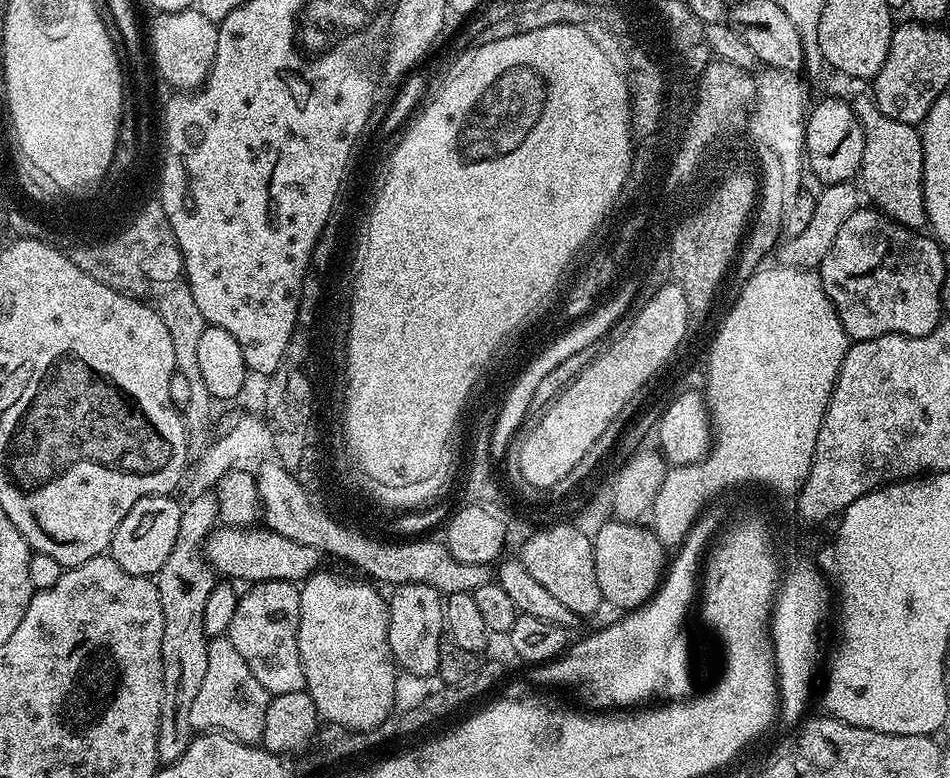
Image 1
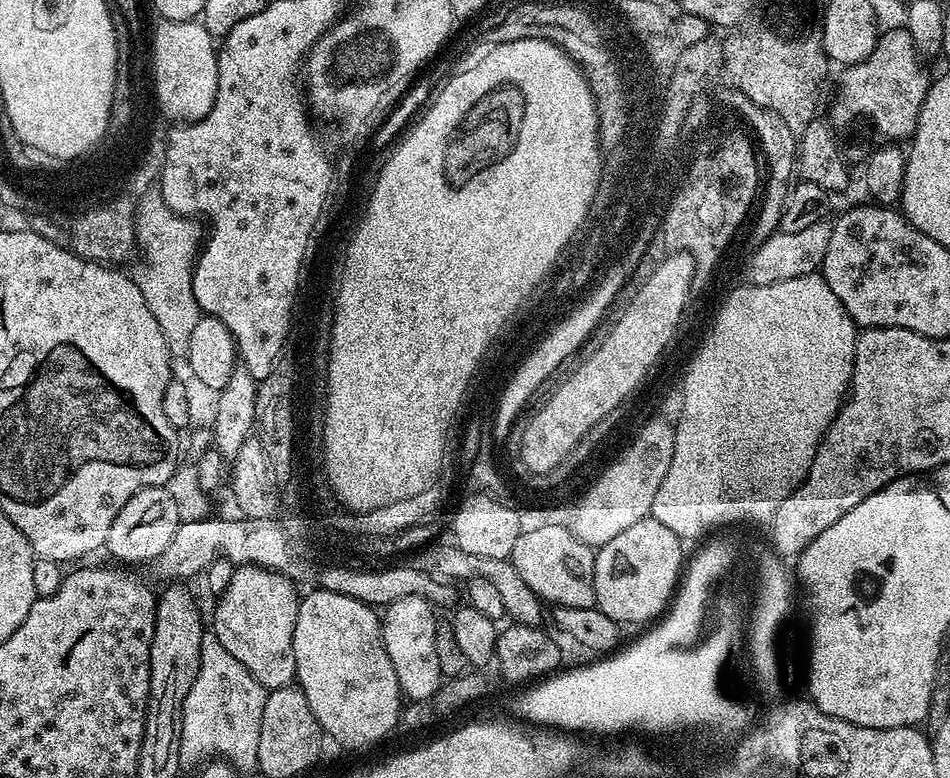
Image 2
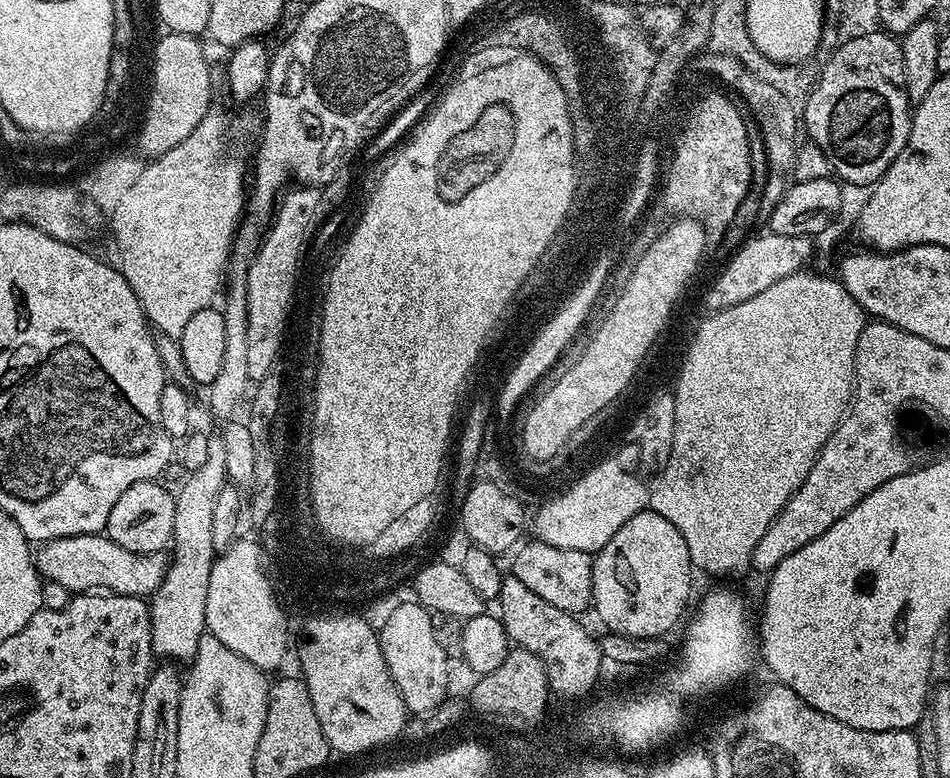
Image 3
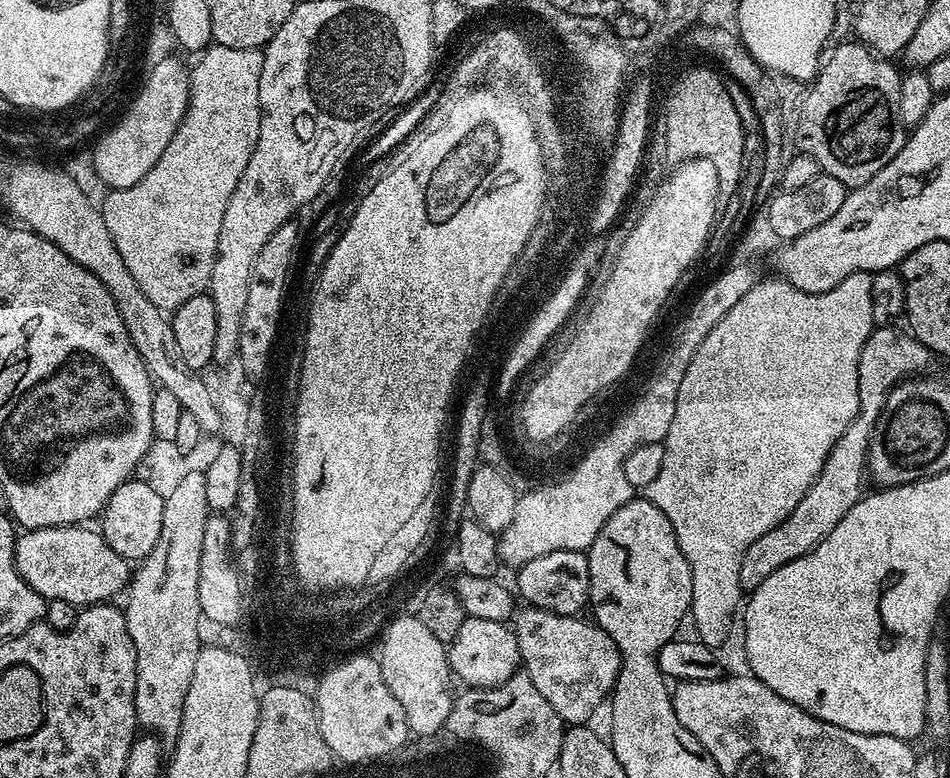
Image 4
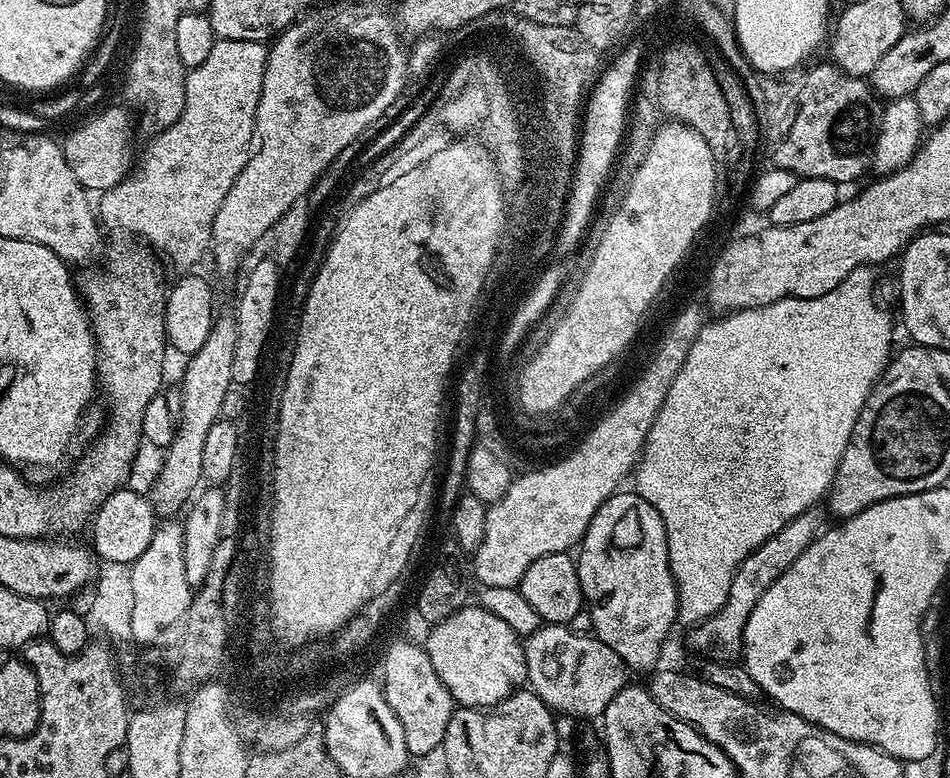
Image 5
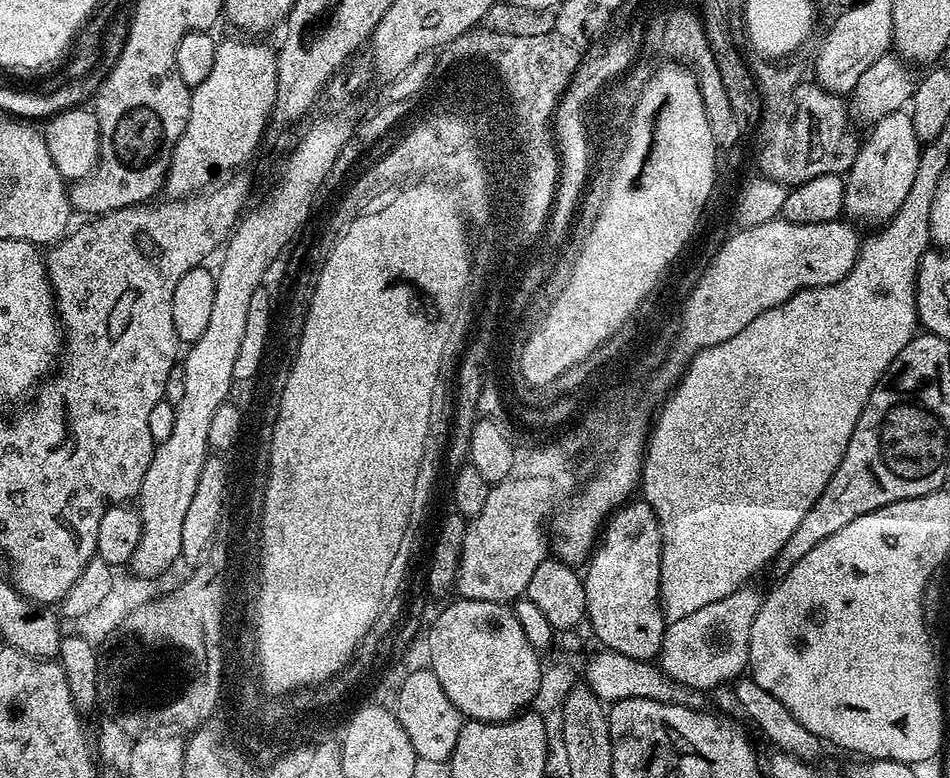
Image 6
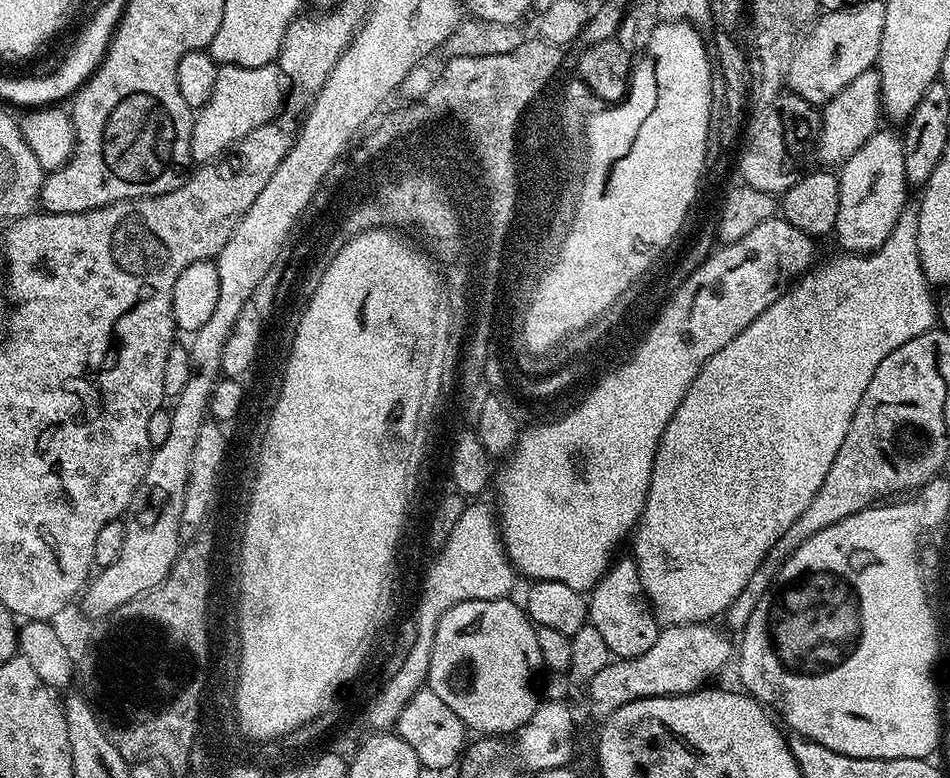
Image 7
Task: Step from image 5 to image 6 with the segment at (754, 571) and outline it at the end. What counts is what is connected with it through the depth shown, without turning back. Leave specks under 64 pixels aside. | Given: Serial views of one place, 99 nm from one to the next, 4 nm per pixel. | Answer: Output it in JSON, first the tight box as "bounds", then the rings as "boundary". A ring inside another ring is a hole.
{"bounds":[658,587,762,694],"boundary":[[[752,587],[734,590],[734,594],[726,594],[726,598],[710,602],[710,606],[702,606],[702,610],[694,610],[694,614],[668,624],[658,657],[660,671],[674,683],[701,694],[707,693],[707,688],[743,677],[748,668],[752,619],[758,614],[762,599],[762,592]]]}

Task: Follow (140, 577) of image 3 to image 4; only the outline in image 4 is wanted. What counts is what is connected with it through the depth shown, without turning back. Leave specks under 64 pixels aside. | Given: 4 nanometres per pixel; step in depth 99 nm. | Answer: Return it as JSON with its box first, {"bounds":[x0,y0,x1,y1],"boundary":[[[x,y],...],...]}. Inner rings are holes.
{"bounds":[16,524,130,606],"boundary":[[[78,524],[21,531],[16,537],[16,568],[45,601],[61,600],[77,606],[111,601],[130,583],[129,561],[114,554],[97,529]]]}

